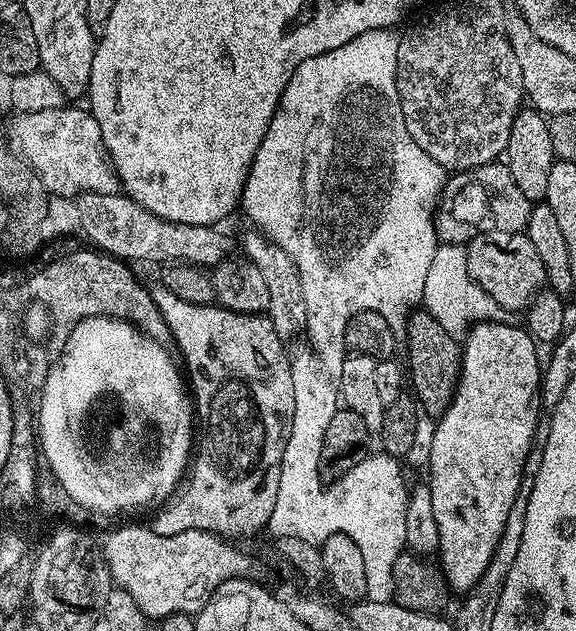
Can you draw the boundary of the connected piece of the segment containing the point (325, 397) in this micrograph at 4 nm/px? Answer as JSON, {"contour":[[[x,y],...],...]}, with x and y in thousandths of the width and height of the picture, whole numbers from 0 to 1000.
{"contour":[[[660,43],[655,49],[639,49],[616,65],[602,65],[602,71],[589,71],[589,78],[575,78],[568,84],[554,84],[554,90],[533,90],[519,109],[498,128],[498,141],[491,141],[491,154],[477,173],[477,185],[470,185],[470,198],[464,198],[464,211],[443,242],[443,255],[432,269],[432,279],[425,288],[425,298],[418,307],[417,326],[425,328],[434,347],[467,377],[476,379],[488,393],[505,407],[512,426],[519,433],[519,445],[526,452],[526,477],[533,477],[533,515],[530,525],[536,531],[536,550],[543,555],[543,569],[536,582],[543,594],[510,593],[509,615],[512,616],[512,655],[509,672],[502,681],[502,697],[491,718],[491,737],[484,756],[484,788],[477,788],[477,807],[470,807],[465,840],[476,842],[481,854],[491,851],[519,851],[524,857],[556,864],[576,848],[601,848],[623,864],[623,870],[637,876],[637,943],[635,948],[653,956],[677,954],[686,943],[688,924],[682,919],[682,903],[689,886],[705,872],[703,853],[707,851],[707,794],[712,773],[703,772],[703,753],[696,748],[698,735],[682,723],[667,718],[642,718],[623,737],[616,737],[601,753],[576,761],[569,769],[557,751],[557,719],[561,718],[561,693],[568,693],[568,674],[575,674],[575,661],[589,648],[589,602],[595,572],[602,567],[599,548],[599,523],[604,512],[625,493],[651,491],[672,506],[684,521],[700,521],[710,513],[710,501],[734,475],[734,452],[741,452],[741,433],[748,422],[748,412],[755,409],[762,390],[759,376],[759,355],[755,336],[759,317],[766,312],[766,303],[776,288],[774,266],[762,263],[748,247],[707,211],[707,198],[700,192],[700,173],[693,160],[693,141],[689,139],[689,92],[693,90],[693,71],[696,70],[688,48]]]}

